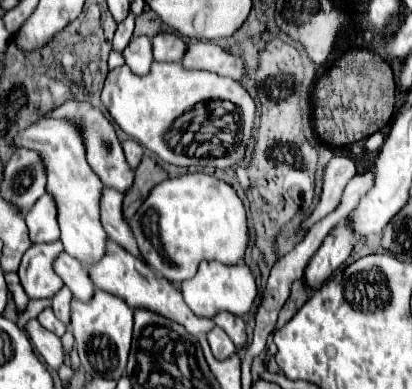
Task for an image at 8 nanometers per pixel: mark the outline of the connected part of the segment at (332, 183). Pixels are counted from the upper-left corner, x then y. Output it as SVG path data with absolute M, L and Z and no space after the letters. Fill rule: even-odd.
M335 156L329 160L329 164L323 170L323 190L321 190L319 202L317 202L315 210L301 222L301 230L309 230L309 226L313 226L317 220L325 218L331 210L335 210L335 206L341 200L345 184L355 174L357 174L357 168L351 158Z

